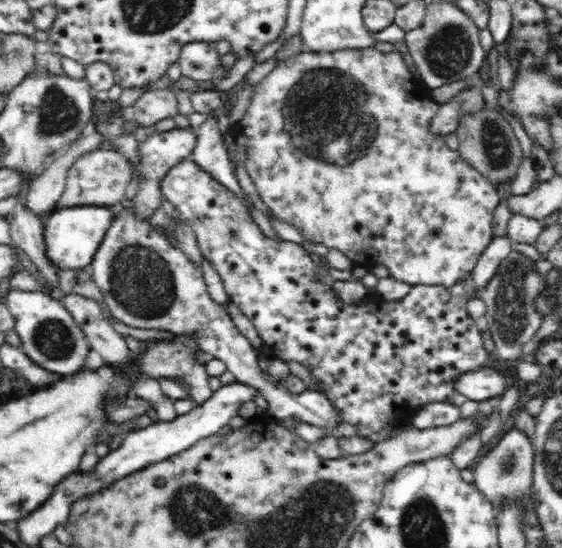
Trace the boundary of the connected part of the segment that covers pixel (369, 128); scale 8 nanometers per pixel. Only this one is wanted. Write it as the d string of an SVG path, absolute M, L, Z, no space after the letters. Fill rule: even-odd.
M373 46L370 48L356 48L356 50L353 48L346 48L346 50L338 50L338 52L310 52L306 50L303 53L292 55L286 60L278 62L276 68L274 68L274 70L272 70L272 72L270 72L262 82L259 82L254 86L248 108L245 108L238 113L237 117L234 119L234 137L238 150L239 164L244 166L246 171L248 171L248 175L250 175L250 178L256 187L256 191L260 195L260 199L262 199L262 202L270 208L273 215L280 220L286 221L287 224L294 226L302 234L302 237L307 240L325 244L329 249L336 248L336 250L340 250L340 252L350 258L353 263L356 263L357 266L366 264L366 262L376 262L378 265L383 264L388 268L390 276L402 282L407 282L411 285L442 284L442 286L446 288L451 288L457 284L458 280L466 278L470 272L473 272L476 262L478 262L478 258L480 258L480 255L482 254L482 250L492 242L494 210L496 210L498 204L501 203L501 196L498 193L498 188L494 187L494 185L486 179L486 176L482 176L482 174L478 173L476 169L468 165L466 161L461 160L458 152L456 150L451 150L448 145L446 145L444 136L436 135L430 131L432 120L434 117L438 116L437 112L440 106L442 106L442 104L432 101L426 92L426 88L420 85L420 83L412 77L410 71L408 71L408 67L404 63L404 59L402 59L402 53L399 53L398 51L382 53Z

